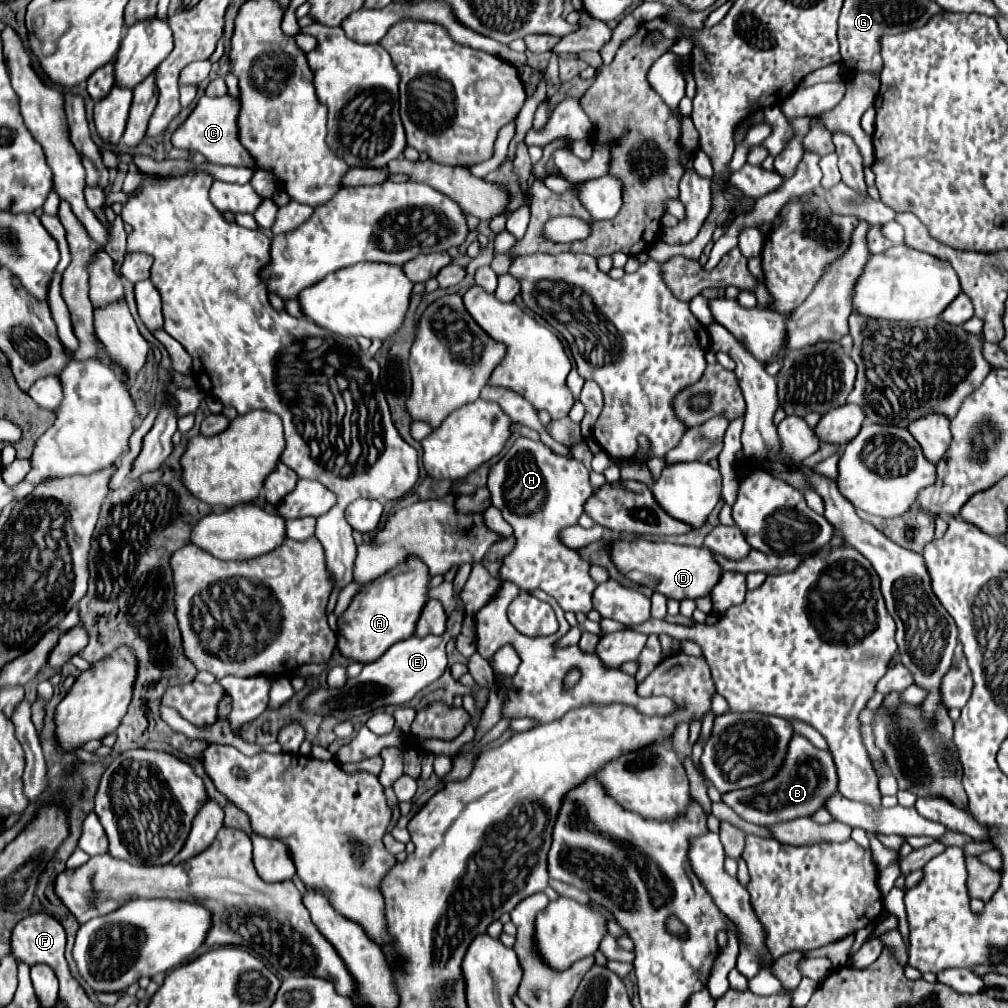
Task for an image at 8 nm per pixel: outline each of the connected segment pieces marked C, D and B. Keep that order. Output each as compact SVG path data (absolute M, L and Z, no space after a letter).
M203 95L197 101L191 115L173 131L173 135L171 135L173 147L177 147L177 149L195 149L195 151L203 153L209 163L257 169L257 163L255 163L253 155L239 141L239 125L237 125L239 111L241 111L239 97L231 97L231 95L207 97L207 95Z
M633 539L633 541L611 541L609 557L613 565L625 575L631 583L651 587L657 593L663 593L671 599L695 599L701 595L709 595L711 587L719 581L719 565L711 557L711 553L701 547L687 547L687 545L673 545L673 543L655 543L647 539Z
M795 735L789 743L787 751L787 767L779 771L771 783L763 783L763 787L737 789L723 795L723 801L743 819L779 819L791 821L797 817L807 817L823 807L827 795L837 791L837 773L835 763L829 751L821 751L811 745L811 741L803 735Z

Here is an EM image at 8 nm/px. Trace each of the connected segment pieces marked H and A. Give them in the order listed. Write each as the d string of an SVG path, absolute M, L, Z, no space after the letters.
M519 437L507 455L491 467L487 487L493 505L503 511L503 517L513 527L517 539L515 551L503 561L501 579L511 579L521 593L543 589L563 611L587 613L595 589L595 583L589 577L591 565L557 539L557 533L563 527L577 523L583 513L583 503L593 493L587 467L575 459L557 455L543 441Z
M409 559L407 563L395 567L395 571L389 571L383 577L363 585L337 621L339 653L357 663L373 663L393 643L411 637L419 613L427 601L427 581L427 567L423 567L419 559Z

